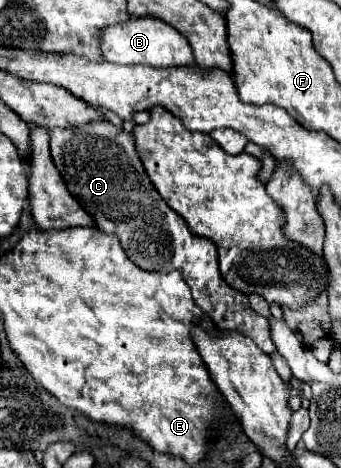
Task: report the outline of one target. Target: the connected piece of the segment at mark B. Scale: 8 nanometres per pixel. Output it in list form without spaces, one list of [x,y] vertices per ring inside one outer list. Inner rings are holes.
[[[131,16],[129,20],[121,24],[111,24],[109,28],[103,28],[99,36],[99,48],[101,48],[103,58],[115,64],[147,64],[155,68],[195,64],[193,52],[185,36],[181,36],[173,26],[161,22],[155,16],[147,16],[147,18]]]

